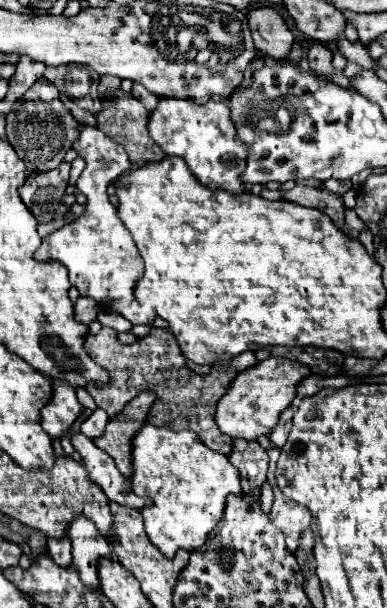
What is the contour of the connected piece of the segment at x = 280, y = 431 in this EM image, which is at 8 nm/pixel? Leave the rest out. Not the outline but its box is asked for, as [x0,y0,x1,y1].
[271,407,297,449]

